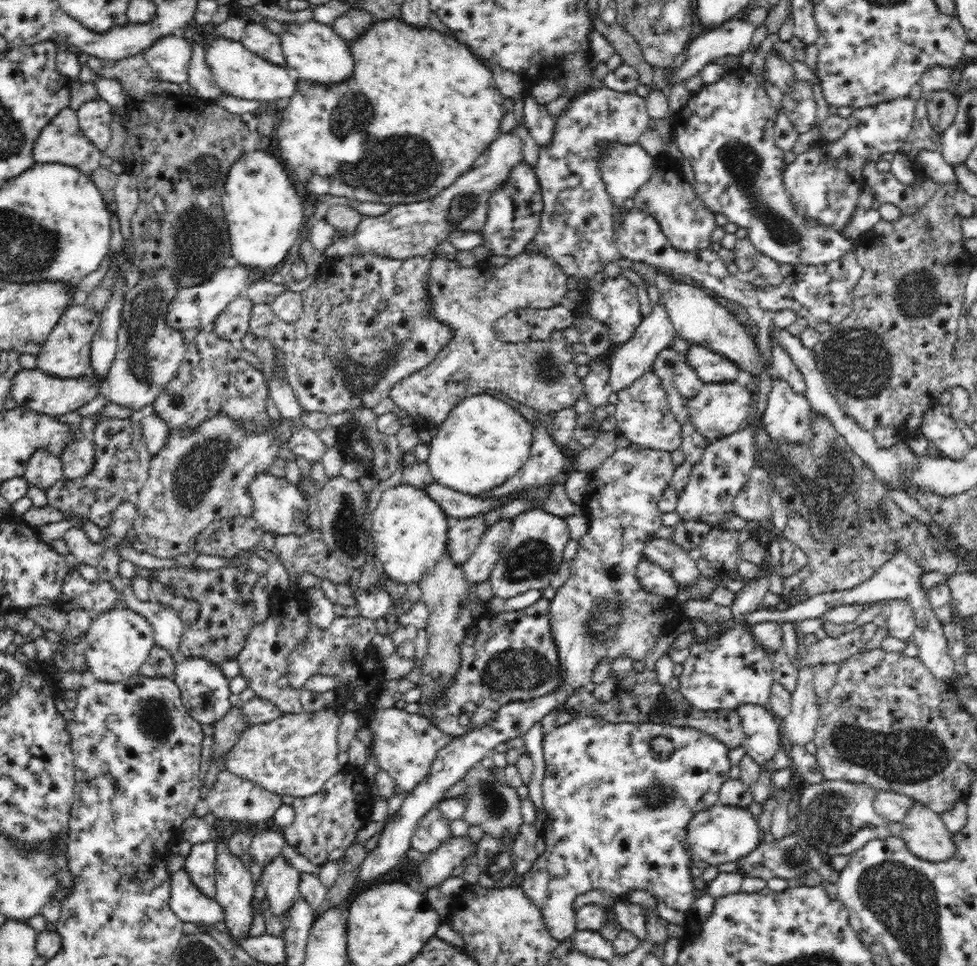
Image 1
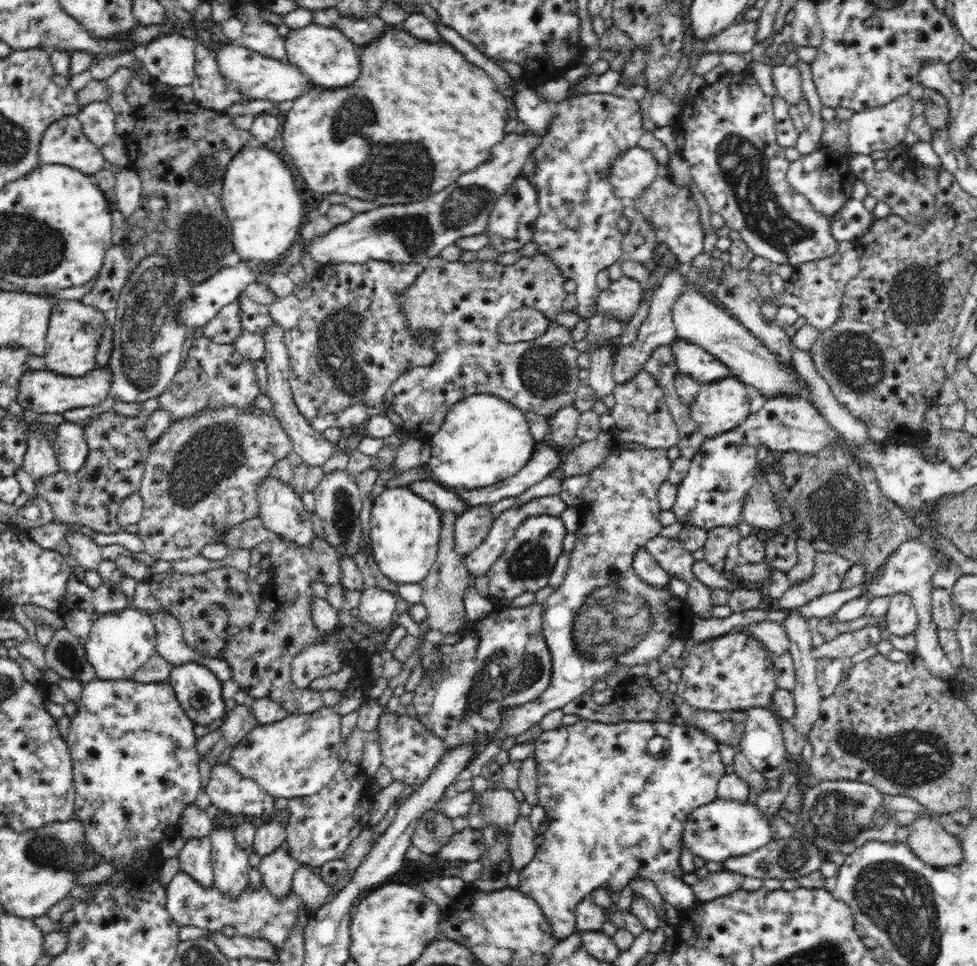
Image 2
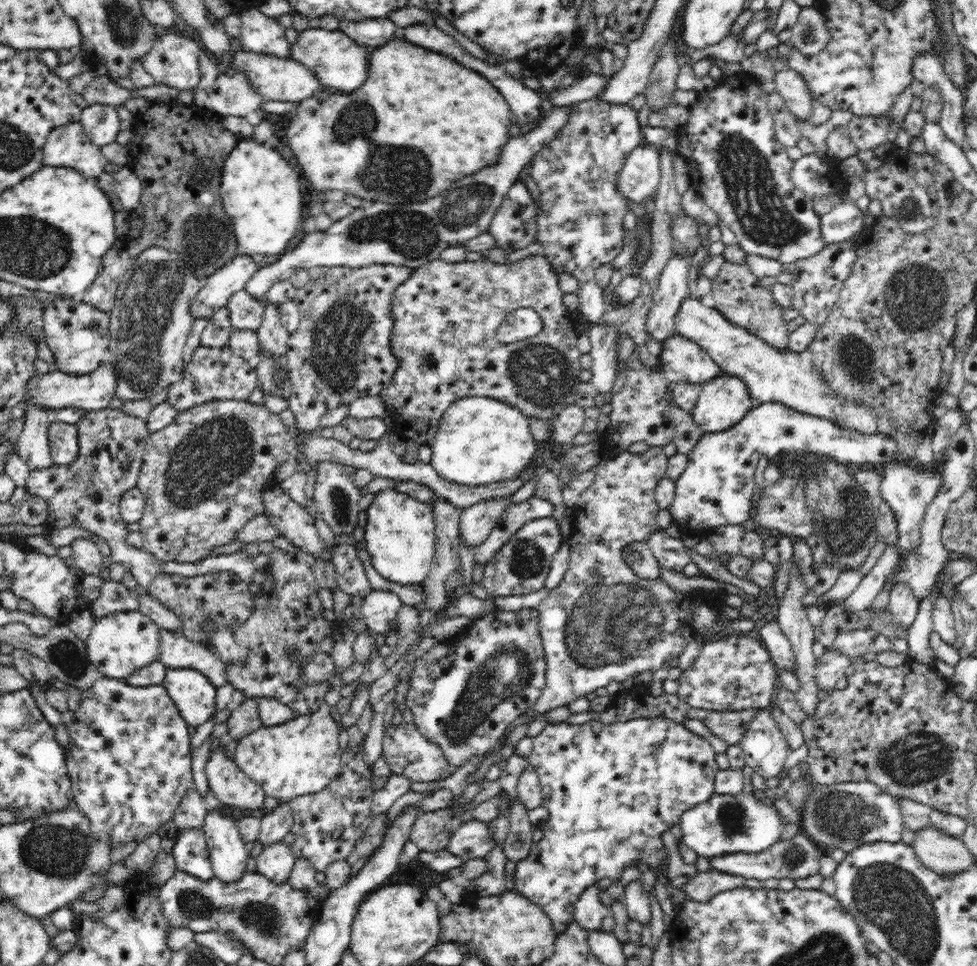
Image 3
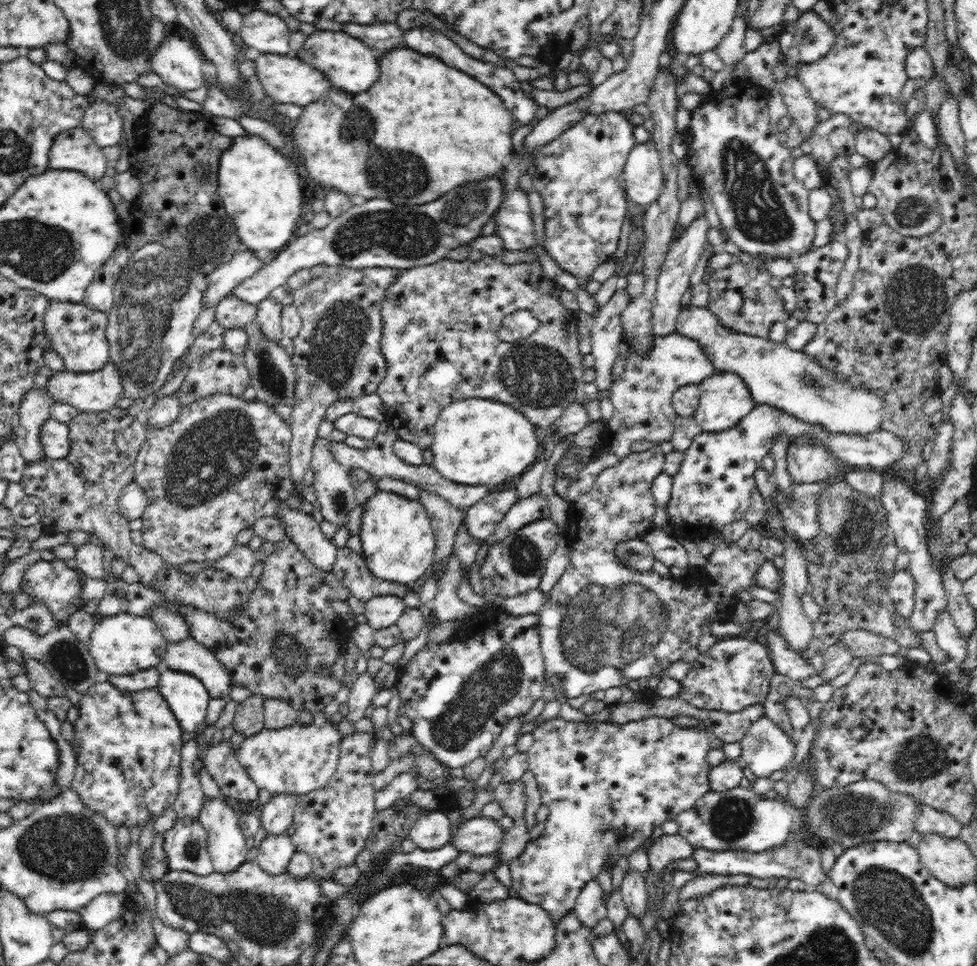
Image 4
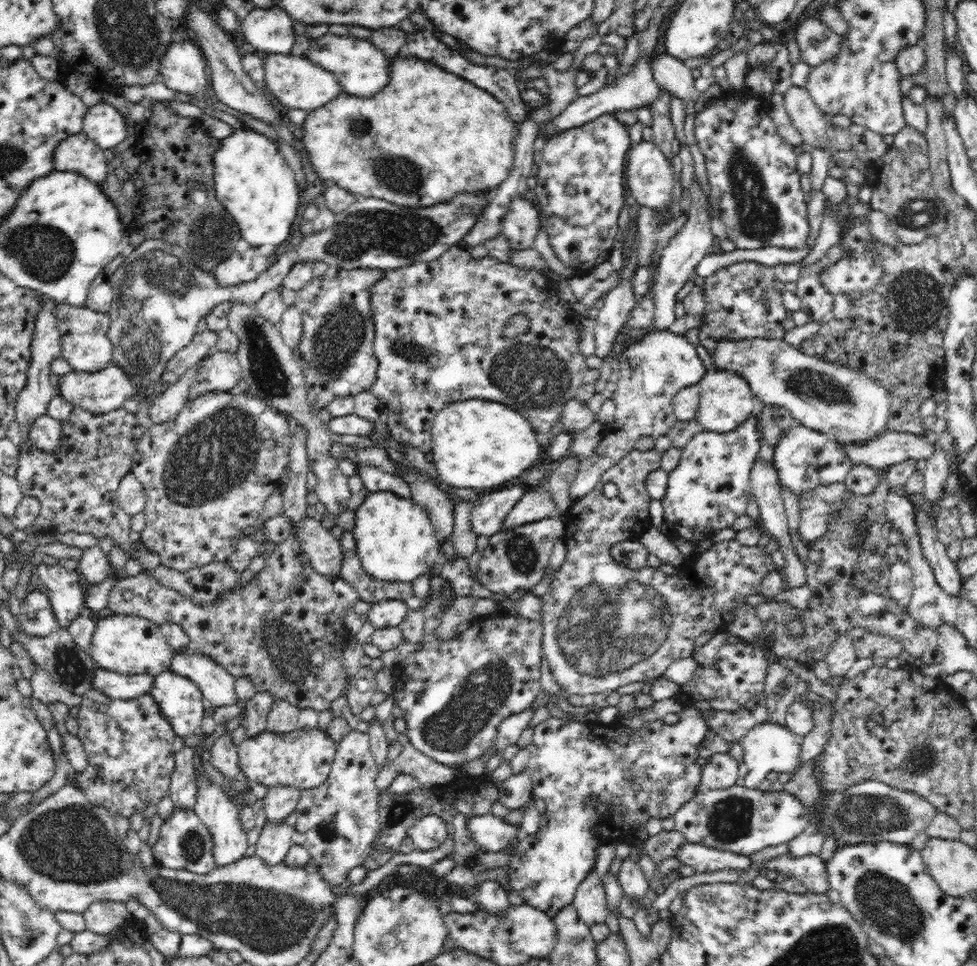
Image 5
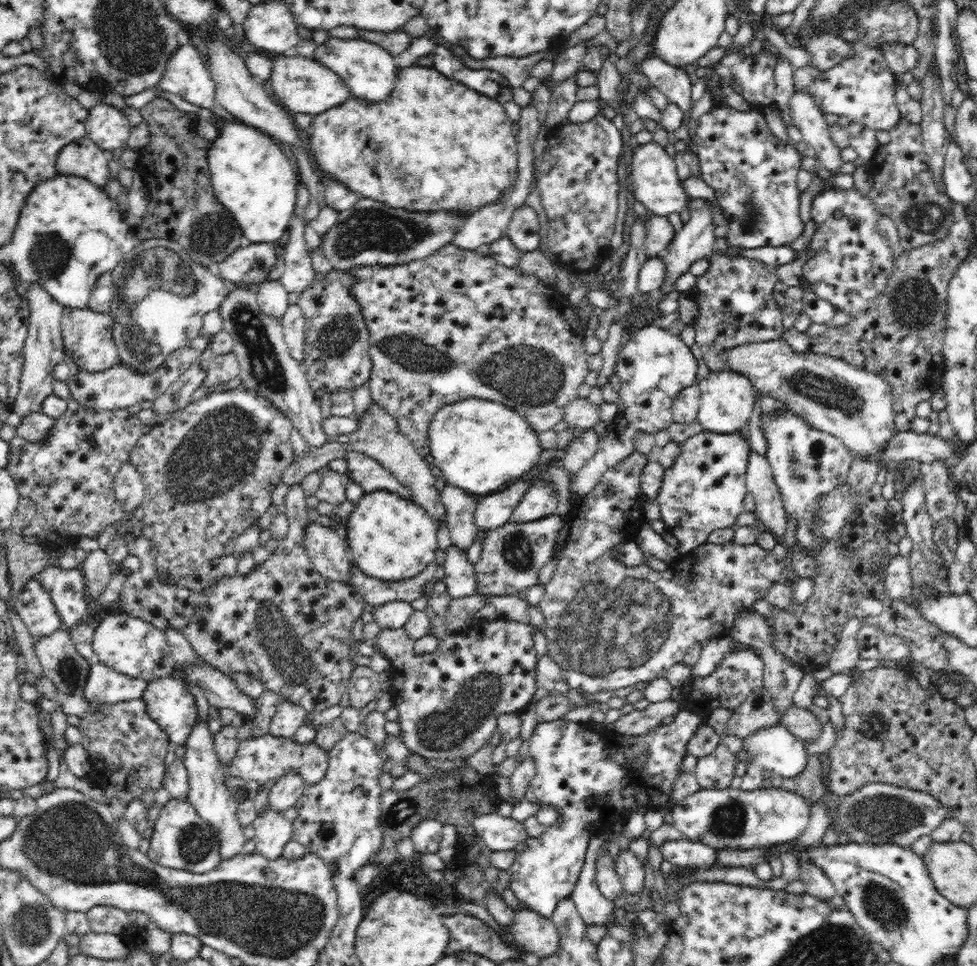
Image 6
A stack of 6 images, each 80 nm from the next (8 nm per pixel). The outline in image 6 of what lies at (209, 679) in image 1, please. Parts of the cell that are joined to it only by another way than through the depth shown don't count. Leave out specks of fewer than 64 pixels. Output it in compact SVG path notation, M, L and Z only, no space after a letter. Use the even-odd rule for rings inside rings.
M160 678L147 684L140 699L146 703L146 713L150 719L154 719L162 731L168 735L170 746L182 746L188 739L188 734L198 720L198 712L194 703L194 696L188 692L185 683L176 678Z

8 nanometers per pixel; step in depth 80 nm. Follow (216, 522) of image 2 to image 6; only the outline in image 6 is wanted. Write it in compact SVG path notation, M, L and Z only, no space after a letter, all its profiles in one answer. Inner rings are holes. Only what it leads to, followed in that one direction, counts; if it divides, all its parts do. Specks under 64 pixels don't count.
M243 383L236 388L227 391L214 391L200 398L198 402L186 406L183 410L176 411L173 416L162 424L156 424L150 432L139 438L138 444L132 449L129 460L135 464L136 470L140 473L144 483L143 508L144 523L142 534L148 540L151 540L157 548L155 574L158 580L166 584L180 584L190 576L195 570L198 570L203 563L216 558L216 556L232 555L237 543L237 538L250 527L256 525L256 520L266 512L266 508L272 503L271 492L282 482L284 470L293 462L292 445L290 442L290 433L294 428L292 421L285 413L274 407L264 396L259 395L255 390L246 388Z

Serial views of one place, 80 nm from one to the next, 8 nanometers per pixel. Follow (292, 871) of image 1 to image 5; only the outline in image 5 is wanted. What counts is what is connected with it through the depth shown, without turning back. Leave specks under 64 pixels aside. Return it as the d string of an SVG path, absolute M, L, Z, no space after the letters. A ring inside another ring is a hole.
M266 820L255 844L255 854L268 866L280 864L284 862L286 852L293 844L292 837L293 827L287 825L284 820L280 822Z

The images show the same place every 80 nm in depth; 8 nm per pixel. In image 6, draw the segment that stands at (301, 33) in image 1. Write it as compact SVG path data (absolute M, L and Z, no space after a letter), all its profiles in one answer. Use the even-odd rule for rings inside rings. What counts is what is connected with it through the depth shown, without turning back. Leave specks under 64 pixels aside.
M330 37L324 44L317 45L315 60L333 70L350 89L352 96L377 103L386 100L395 87L402 68L387 50L367 40L340 39Z

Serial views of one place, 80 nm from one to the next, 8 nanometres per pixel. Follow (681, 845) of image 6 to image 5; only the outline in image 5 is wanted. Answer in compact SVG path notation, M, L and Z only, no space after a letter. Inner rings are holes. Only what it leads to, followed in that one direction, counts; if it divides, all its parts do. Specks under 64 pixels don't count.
M684 842L674 857L680 864L692 866L695 872L714 872L714 870L746 870L750 859L740 853L724 852L704 846L702 843Z

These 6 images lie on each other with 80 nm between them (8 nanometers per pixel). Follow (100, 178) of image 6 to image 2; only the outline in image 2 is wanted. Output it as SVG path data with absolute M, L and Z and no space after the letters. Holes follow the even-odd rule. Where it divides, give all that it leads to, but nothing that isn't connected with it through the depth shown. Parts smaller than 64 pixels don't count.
M75 116L56 121L42 137L41 164L60 164L94 176L103 170L105 159L91 140L84 135L81 123Z

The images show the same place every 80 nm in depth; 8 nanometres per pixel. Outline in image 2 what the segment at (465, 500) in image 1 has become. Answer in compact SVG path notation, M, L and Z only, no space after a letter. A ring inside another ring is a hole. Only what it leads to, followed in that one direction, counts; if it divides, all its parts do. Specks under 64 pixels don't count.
M428 479L410 482L405 488L436 505L439 510L449 510L455 512L457 516L460 516L466 508L469 508L468 505L464 505L464 501L456 493L452 493L446 487Z

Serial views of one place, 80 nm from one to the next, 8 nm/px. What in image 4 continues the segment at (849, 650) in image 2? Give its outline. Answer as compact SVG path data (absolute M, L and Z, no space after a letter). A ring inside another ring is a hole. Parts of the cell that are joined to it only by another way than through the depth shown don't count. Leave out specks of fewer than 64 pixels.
M863 629L847 631L839 642L848 646L855 658L896 655L902 650L902 646L888 636Z

